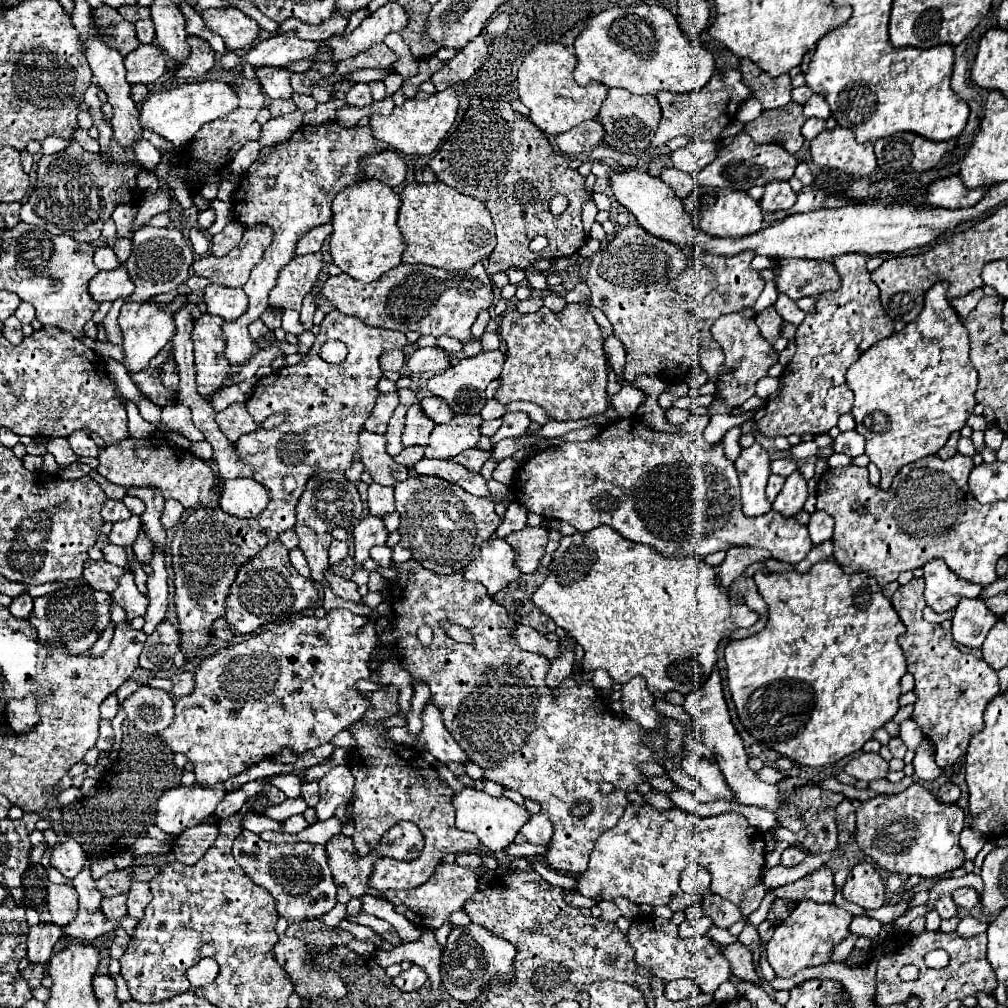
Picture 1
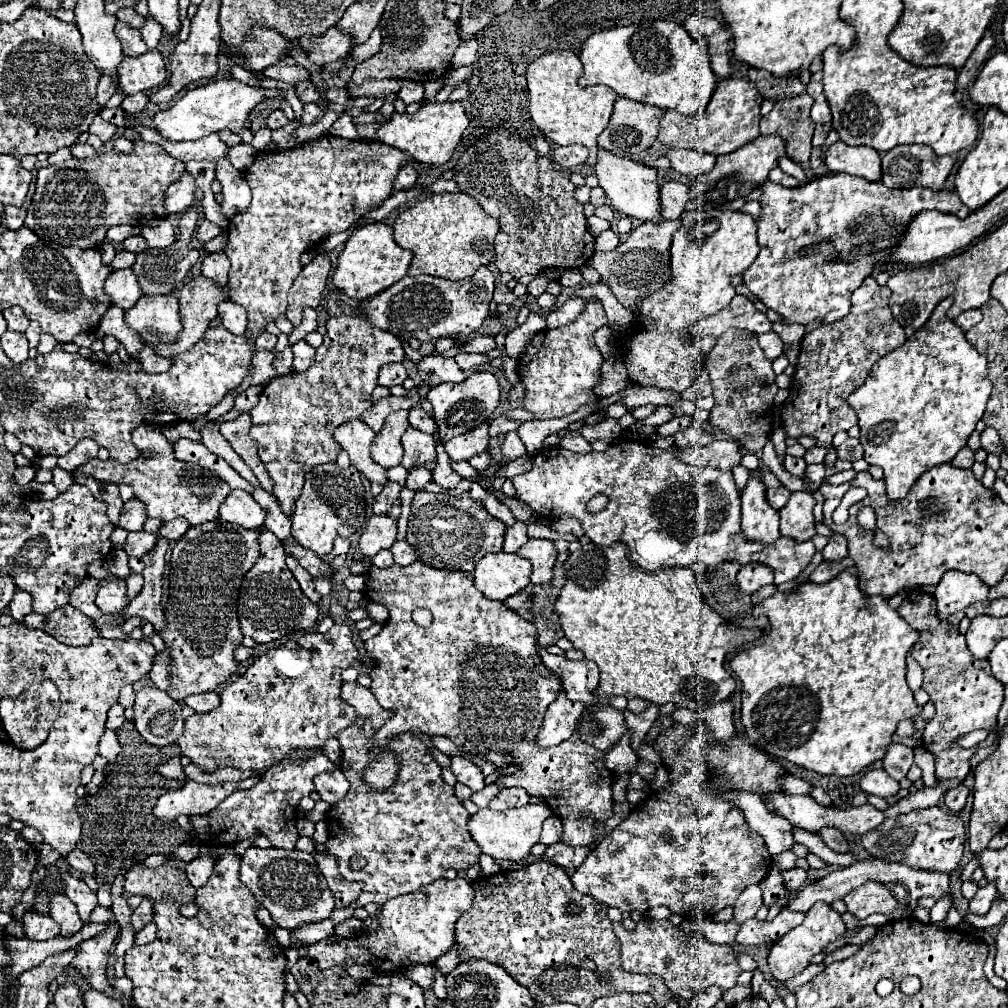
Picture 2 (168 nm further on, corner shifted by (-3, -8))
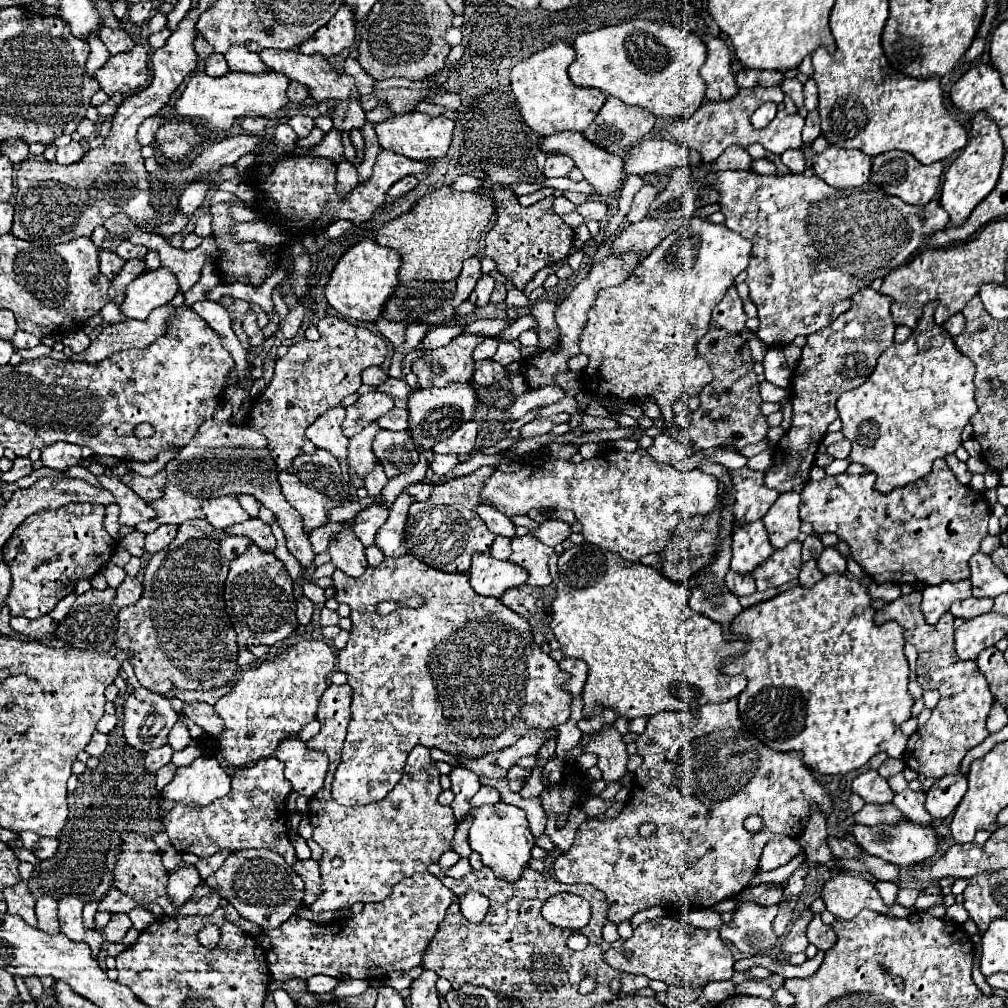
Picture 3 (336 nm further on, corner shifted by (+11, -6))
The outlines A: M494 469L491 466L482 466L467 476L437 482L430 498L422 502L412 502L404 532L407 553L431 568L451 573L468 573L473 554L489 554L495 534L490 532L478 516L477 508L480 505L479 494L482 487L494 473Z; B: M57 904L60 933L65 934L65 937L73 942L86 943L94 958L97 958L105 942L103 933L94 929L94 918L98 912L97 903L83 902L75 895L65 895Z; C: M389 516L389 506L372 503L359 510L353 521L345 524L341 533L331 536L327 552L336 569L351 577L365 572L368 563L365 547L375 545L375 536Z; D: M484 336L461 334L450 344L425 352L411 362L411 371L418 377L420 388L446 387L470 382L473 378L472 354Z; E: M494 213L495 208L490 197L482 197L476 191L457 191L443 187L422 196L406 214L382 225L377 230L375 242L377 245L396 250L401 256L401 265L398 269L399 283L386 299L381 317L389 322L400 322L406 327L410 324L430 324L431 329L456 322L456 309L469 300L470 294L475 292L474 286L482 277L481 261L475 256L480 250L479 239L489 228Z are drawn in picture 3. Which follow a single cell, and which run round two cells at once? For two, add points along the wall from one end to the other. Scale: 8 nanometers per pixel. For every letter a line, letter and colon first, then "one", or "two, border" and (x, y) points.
A: one
B: two, border (85, 902), (81, 908), (81, 923), (85, 927), (93, 929)
C: two, border (349, 523), (355, 537), (364, 547)
D: one
E: two, border (474, 257), (470, 257), (461, 265), (459, 274), (453, 279), (399, 281)

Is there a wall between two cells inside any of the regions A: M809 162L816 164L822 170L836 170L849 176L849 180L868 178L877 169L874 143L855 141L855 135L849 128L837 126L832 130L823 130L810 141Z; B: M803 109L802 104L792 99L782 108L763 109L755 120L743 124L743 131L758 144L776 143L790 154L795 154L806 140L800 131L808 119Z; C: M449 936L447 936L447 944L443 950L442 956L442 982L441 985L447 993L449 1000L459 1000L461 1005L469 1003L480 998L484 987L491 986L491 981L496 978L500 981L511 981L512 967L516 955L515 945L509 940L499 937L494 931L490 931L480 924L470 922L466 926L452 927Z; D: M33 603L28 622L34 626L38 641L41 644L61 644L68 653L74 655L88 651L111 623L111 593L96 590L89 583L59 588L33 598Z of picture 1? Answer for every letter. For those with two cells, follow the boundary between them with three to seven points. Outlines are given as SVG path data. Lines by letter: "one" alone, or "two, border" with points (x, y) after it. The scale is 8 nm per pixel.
A: one
B: one
C: one
D: one

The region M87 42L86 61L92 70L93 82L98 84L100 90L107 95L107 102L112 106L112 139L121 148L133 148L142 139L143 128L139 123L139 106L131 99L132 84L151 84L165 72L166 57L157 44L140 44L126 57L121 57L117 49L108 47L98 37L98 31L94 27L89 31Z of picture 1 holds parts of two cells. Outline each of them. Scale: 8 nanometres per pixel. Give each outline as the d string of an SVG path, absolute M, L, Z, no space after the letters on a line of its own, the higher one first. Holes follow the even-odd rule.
M94 27L89 31L87 42L86 61L92 70L93 82L98 84L100 90L107 95L107 102L112 106L112 139L121 148L133 148L142 139L143 128L139 123L139 106L135 105L131 99L130 91L132 84L126 79L126 69L124 57L117 52L117 49L108 47L102 39L98 37L98 31Z
M140 44L124 57L126 79L129 84L151 84L165 72L166 57L157 44Z

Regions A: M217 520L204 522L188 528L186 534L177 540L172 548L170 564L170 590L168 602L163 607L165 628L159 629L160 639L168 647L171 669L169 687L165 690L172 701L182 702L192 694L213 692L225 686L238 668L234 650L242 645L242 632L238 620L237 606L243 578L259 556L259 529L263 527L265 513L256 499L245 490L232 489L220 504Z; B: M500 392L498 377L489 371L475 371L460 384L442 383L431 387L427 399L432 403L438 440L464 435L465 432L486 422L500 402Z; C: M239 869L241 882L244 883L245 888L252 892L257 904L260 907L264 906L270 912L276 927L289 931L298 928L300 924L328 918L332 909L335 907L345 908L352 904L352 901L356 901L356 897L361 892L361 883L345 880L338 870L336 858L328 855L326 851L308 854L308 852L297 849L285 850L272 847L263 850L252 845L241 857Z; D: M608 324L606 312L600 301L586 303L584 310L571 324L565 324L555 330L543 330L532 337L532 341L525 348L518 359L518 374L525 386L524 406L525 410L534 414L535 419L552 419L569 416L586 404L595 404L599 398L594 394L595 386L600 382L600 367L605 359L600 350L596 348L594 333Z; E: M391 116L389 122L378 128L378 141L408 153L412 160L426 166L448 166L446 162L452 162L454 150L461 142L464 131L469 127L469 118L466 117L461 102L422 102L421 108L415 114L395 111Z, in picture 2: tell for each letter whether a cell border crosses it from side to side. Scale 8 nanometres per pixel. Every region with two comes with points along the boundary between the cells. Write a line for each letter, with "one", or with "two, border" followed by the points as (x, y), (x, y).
A: two, border (219, 518), (237, 523), (242, 527), (258, 530)
B: one
C: two, border (313, 854), (313, 859), (325, 880), (335, 906)
D: one
E: one

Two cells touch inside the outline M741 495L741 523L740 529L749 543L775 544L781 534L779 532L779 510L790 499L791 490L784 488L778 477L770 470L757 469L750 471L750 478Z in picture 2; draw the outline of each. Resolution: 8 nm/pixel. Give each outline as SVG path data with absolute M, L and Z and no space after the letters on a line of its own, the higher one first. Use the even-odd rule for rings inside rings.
M761 470L759 473L760 481L765 487L765 496L768 504L772 505L773 509L781 510L790 499L791 490L784 488L783 484L778 481L778 477L770 470Z
M761 469L750 471L750 478L741 495L740 529L749 543L775 544L779 532L779 511L768 504L765 487L760 481Z

